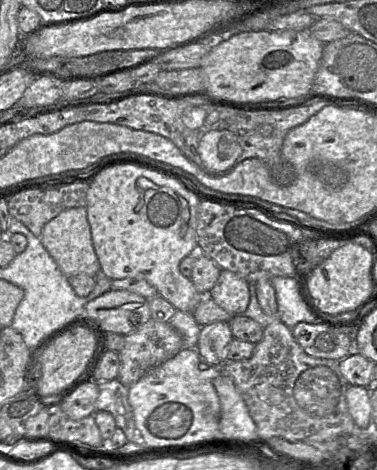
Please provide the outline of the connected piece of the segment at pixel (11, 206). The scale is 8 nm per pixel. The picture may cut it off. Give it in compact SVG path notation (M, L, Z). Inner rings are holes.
M74 183L47 190L22 191L6 200L9 214L41 237L45 224L62 211L86 206L88 187L89 184Z

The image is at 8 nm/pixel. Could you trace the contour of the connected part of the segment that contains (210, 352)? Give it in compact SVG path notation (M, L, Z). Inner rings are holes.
M214 322L200 328L196 350L206 365L220 366L225 361L225 350L233 340L228 322Z

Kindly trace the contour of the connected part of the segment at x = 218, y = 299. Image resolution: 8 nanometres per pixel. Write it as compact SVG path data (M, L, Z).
M221 269L210 299L232 316L243 315L250 301L249 283L236 273Z

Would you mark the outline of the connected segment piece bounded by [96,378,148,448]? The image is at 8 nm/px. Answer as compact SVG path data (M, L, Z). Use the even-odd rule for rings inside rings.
M117 378L97 383L99 395L96 411L109 412L116 427L123 431L128 442L139 443L142 448L148 446L134 422L133 411L128 401L129 387L124 386Z

